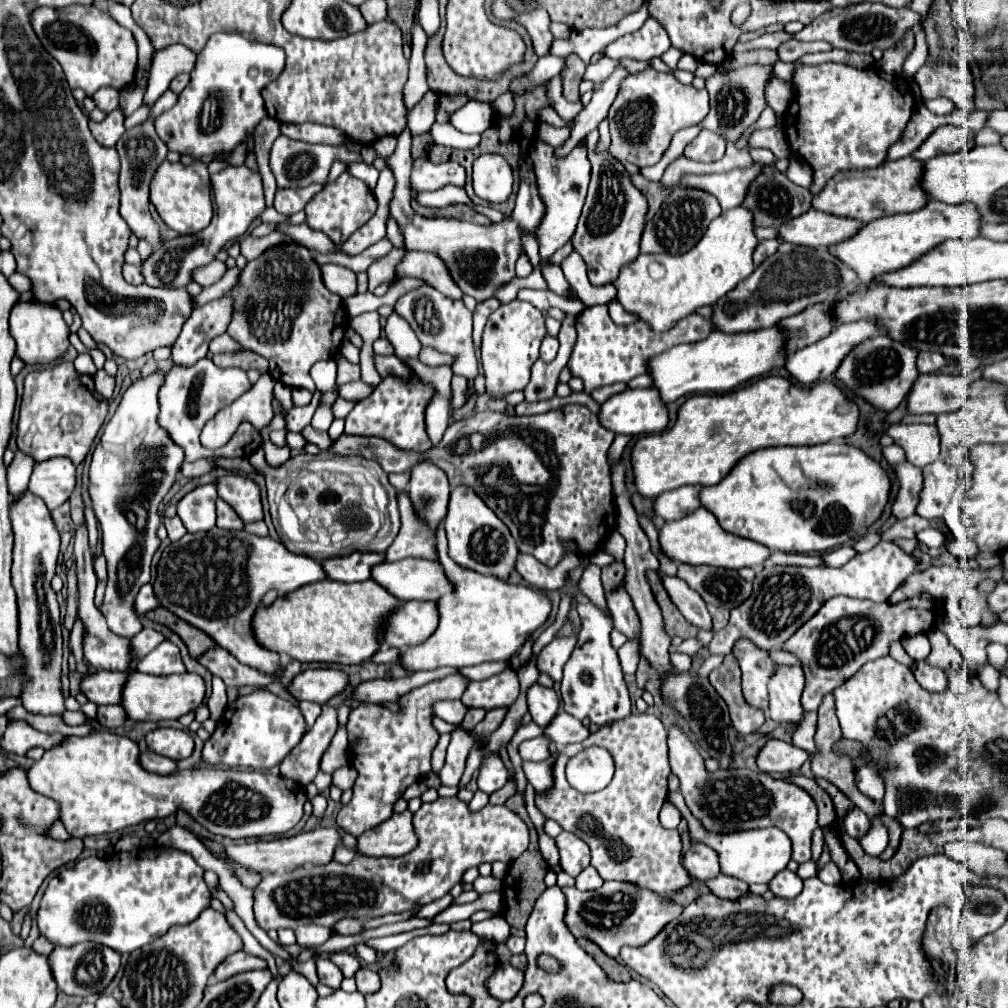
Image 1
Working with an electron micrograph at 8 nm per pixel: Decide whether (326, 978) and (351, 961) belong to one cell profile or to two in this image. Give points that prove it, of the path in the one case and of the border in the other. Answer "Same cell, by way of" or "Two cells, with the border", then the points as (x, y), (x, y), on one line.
Two cells, with the border (329, 958), (334, 964), (336, 964), (336, 966), (338, 966), (338, 968), (340, 968), (342, 974), (345, 977)

